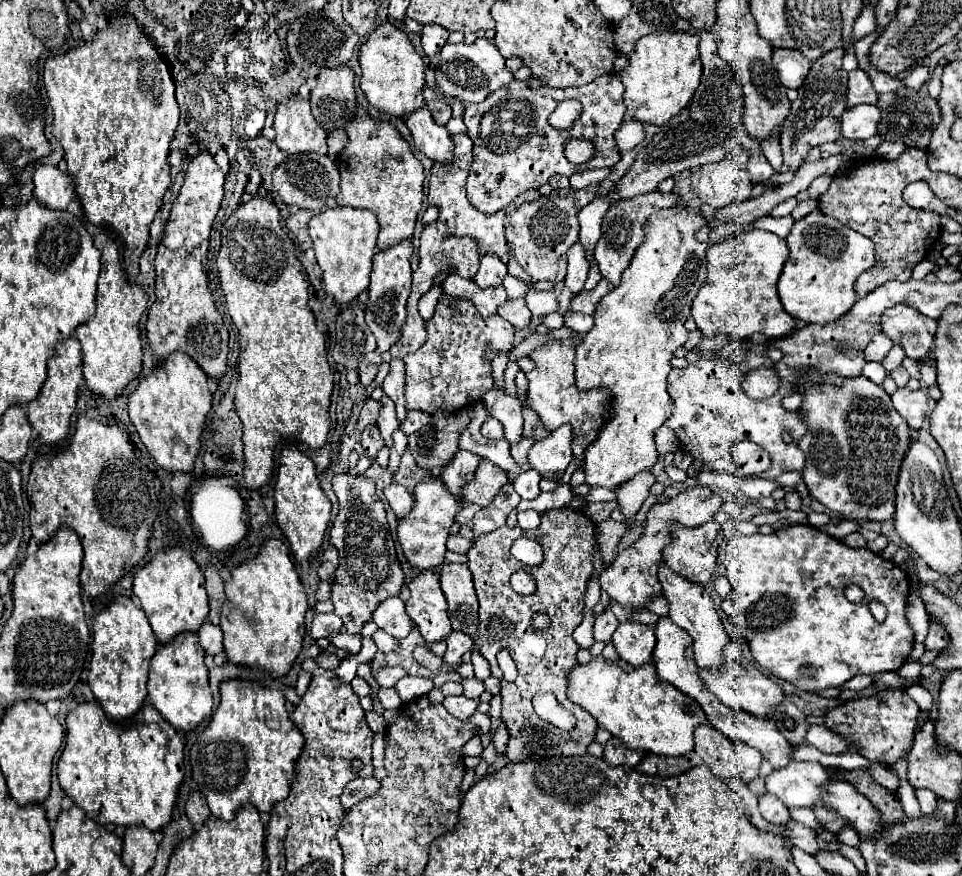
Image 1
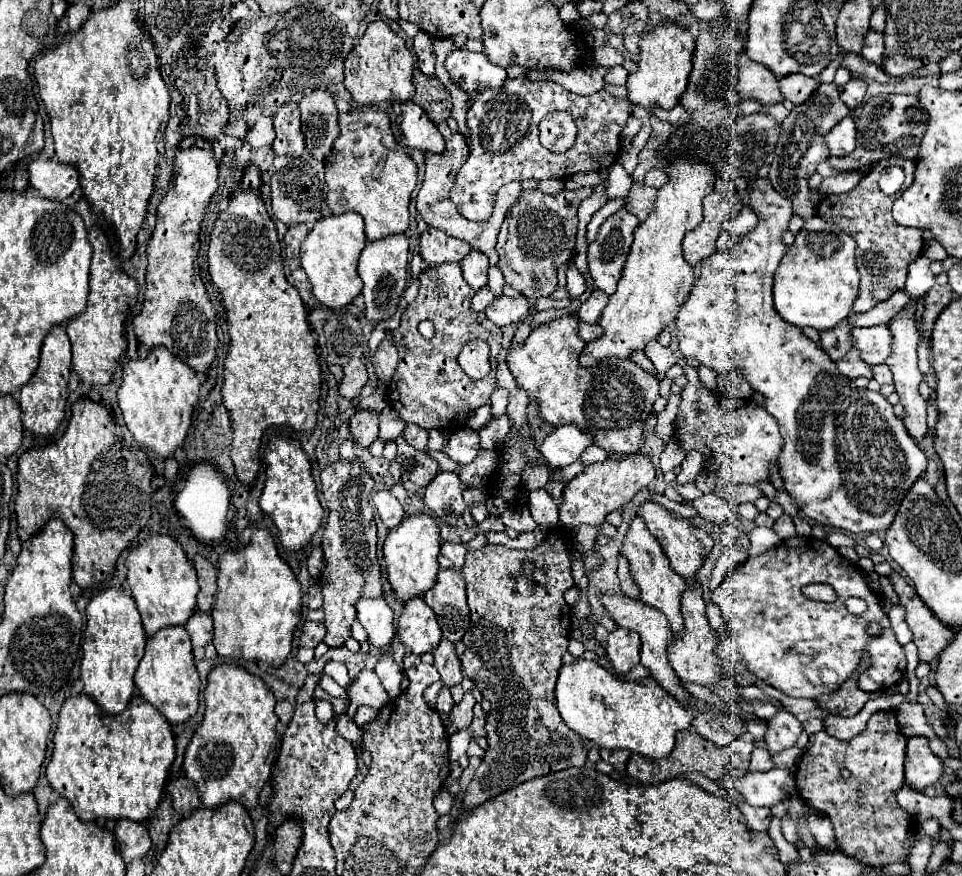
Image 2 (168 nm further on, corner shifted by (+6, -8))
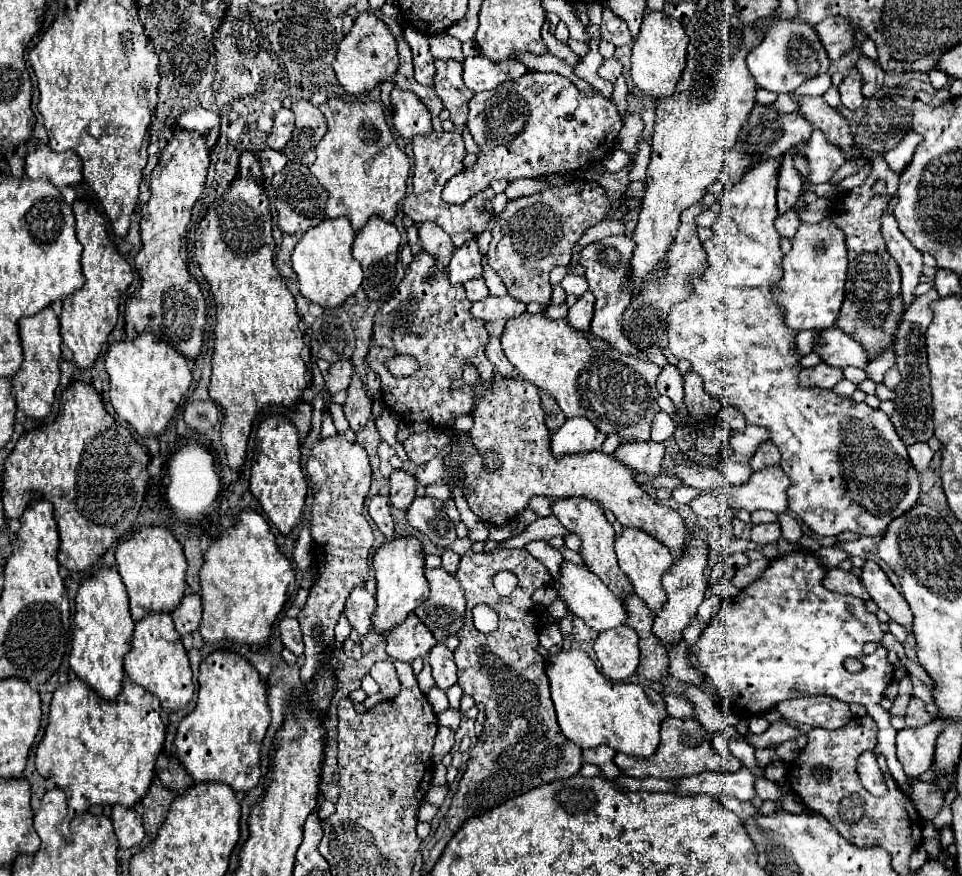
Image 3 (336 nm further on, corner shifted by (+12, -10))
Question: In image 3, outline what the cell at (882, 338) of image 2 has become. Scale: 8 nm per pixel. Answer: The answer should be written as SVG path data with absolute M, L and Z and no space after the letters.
M829 327L819 333L819 339L813 341L813 353L817 353L819 359L831 367L867 367L865 349L837 327Z

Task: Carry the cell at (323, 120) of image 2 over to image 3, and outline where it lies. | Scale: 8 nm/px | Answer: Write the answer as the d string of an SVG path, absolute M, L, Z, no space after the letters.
M297 101L291 109L295 113L295 129L283 153L291 161L311 165L315 161L315 147L327 131L327 121L323 113L309 101Z

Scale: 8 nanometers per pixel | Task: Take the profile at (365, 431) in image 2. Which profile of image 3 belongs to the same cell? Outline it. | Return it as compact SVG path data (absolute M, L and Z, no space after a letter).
M357 375L351 377L351 385L347 389L347 401L343 405L343 411L353 431L363 429L363 425L371 417L371 399L367 397L367 387L363 379Z

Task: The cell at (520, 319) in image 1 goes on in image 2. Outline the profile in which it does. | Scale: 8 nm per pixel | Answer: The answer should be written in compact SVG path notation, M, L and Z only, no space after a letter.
M497 297L491 305L487 305L485 315L499 327L521 323L531 309L531 303L525 297Z

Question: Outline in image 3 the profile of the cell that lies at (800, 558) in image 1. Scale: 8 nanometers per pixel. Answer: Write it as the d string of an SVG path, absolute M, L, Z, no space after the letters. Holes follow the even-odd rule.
M797 549L785 557L775 559L765 573L747 585L737 597L725 601L719 613L707 623L701 637L691 645L693 657L687 655L687 661L693 669L703 673L709 685L713 685L723 701L721 711L731 717L755 717L769 713L781 701L797 699L797 697L811 697L811 695L831 695L843 703L859 703L867 709L867 715L875 719L879 727L879 745L877 753L885 755L889 771L897 781L899 789L911 797L911 785L907 775L903 773L901 763L895 755L895 735L897 731L889 725L889 713L879 705L883 699L883 691L893 681L893 667L887 661L887 651L879 645L883 631L881 623L873 613L865 609L865 603L853 595L841 595L827 591L821 585L825 577L825 569L819 565L817 557L805 549ZM847 607L855 607L849 611ZM847 657L855 657L861 661L863 669L859 673L849 673L843 667Z

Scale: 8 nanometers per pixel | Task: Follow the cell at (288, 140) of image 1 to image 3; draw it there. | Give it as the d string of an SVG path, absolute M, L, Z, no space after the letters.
M281 109L277 115L275 115L275 119L273 119L273 129L271 129L271 133L269 133L269 139L267 139L267 145L271 147L271 149L275 149L275 151L279 151L279 149L283 149L285 147L285 143L289 141L289 137L291 137L291 131L293 131L293 111L291 109Z

